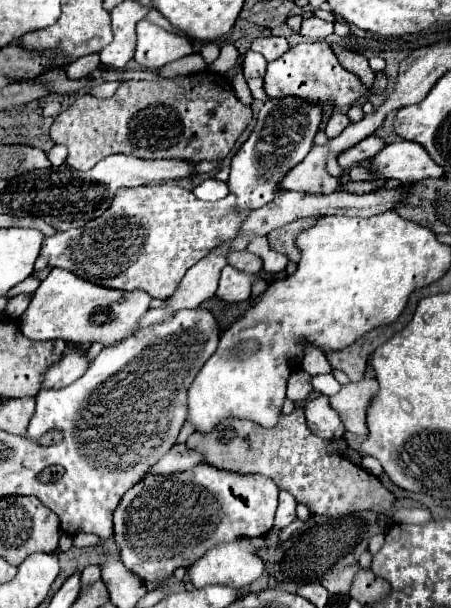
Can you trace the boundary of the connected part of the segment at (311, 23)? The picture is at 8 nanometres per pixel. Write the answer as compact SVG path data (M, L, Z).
M316 16L306 18L302 22L302 28L300 28L300 34L308 36L308 38L328 38L332 32L334 32L334 24L326 22L326 20L320 20Z

